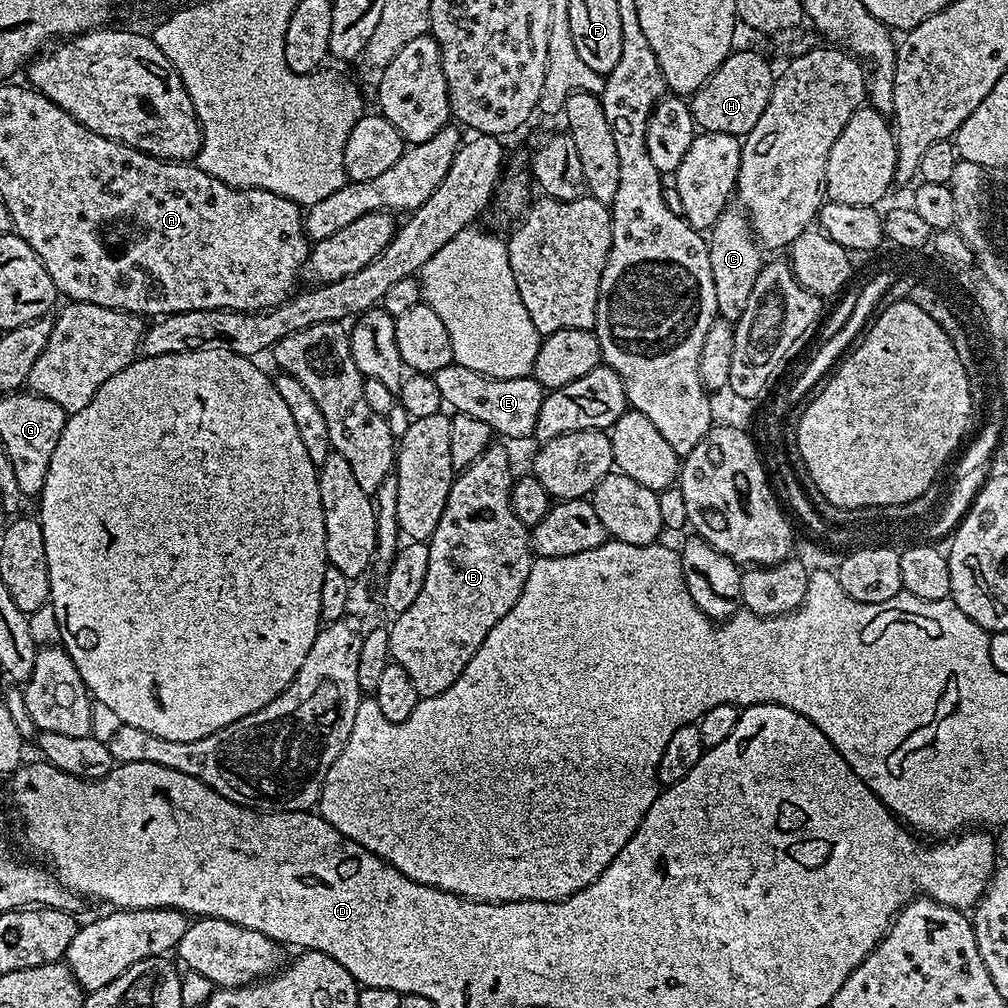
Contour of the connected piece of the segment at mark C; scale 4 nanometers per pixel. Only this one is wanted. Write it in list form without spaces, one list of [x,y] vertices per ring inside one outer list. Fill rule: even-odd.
[[[726,210],[718,218],[718,222],[710,230],[707,246],[710,274],[714,274],[716,311],[719,319],[735,322],[738,318],[742,318],[742,310],[746,310],[746,298],[750,298],[750,290],[754,288],[754,278],[758,278],[760,273],[762,248],[754,239],[745,217],[739,211],[736,211],[737,213],[732,211]]]

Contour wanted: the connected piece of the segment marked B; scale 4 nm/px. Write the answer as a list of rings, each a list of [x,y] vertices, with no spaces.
[[[500,442],[493,443],[489,446],[470,467],[463,469],[463,471],[453,479],[452,489],[446,502],[446,510],[442,510],[442,518],[438,518],[438,526],[434,530],[432,539],[427,541],[428,553],[430,554],[430,566],[426,566],[426,582],[422,582],[422,591],[418,594],[418,598],[414,598],[414,603],[410,605],[410,610],[406,610],[400,616],[395,617],[388,628],[388,637],[390,638],[388,650],[391,659],[395,661],[395,663],[403,666],[406,674],[410,674],[410,678],[414,682],[416,689],[420,691],[421,697],[442,694],[460,677],[462,670],[466,666],[466,662],[470,662],[470,658],[474,658],[478,646],[482,646],[486,634],[490,630],[494,630],[494,626],[499,620],[506,618],[506,614],[514,606],[514,602],[518,602],[518,598],[524,589],[526,578],[532,569],[534,553],[530,543],[530,532],[526,525],[517,518],[512,509],[514,475],[512,476],[511,470],[508,469],[508,452],[502,445],[497,443]]]

